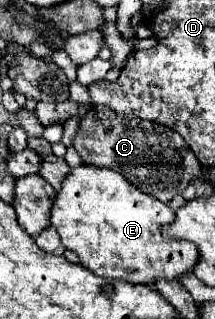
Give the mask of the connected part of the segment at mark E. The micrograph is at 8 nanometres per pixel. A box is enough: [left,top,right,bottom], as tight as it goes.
[50,163,198,283]

